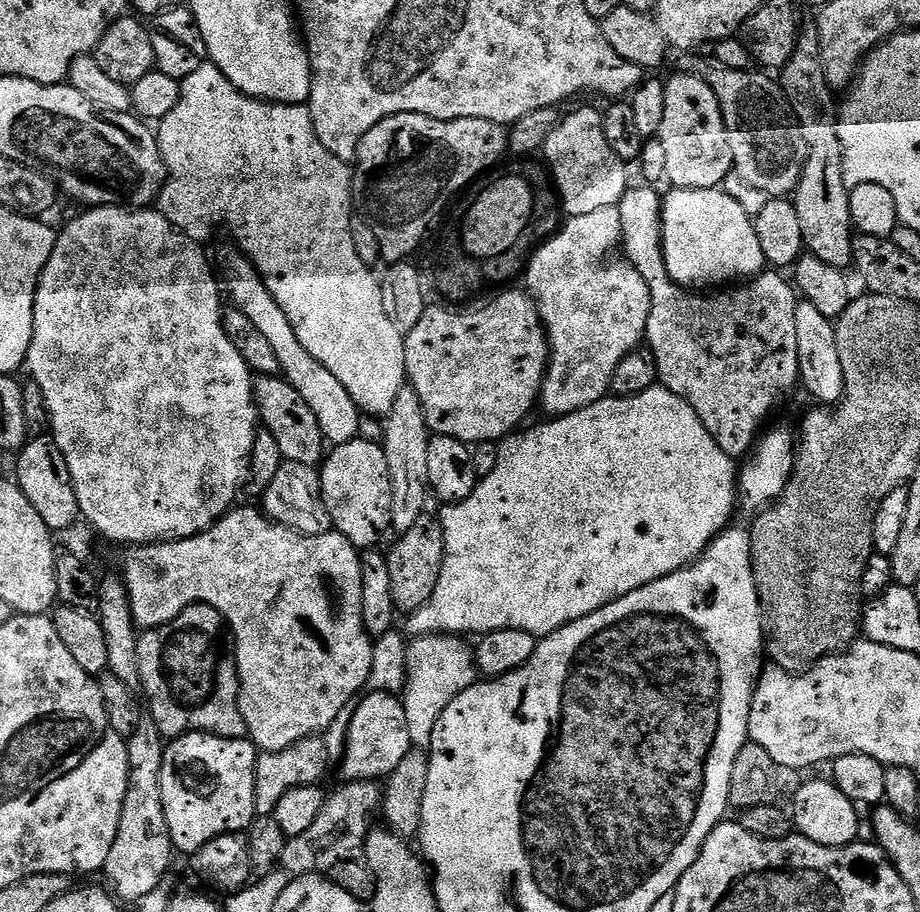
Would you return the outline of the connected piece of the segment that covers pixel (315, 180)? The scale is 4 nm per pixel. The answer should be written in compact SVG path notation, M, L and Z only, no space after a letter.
M211 62L198 66L194 74L180 81L180 97L178 106L166 114L166 118L159 121L156 140L160 144L160 153L164 159L164 171L168 177L164 188L160 192L158 210L169 220L176 229L189 236L191 240L205 242L212 236L216 224L225 224L228 232L233 236L235 247L239 248L252 261L258 274L264 279L266 288L274 296L282 311L290 320L298 341L312 354L318 362L322 362L327 370L334 374L338 381L346 386L346 391L353 398L361 413L372 416L387 417L390 406L394 406L394 398L398 398L398 390L406 387L406 350L404 349L405 333L400 332L386 318L386 310L382 307L382 290L380 280L373 269L358 258L358 250L354 250L352 237L352 221L354 219L354 197L352 194L353 169L345 161L334 158L322 142L314 134L314 122L310 118L310 110L302 104L273 104L267 100L255 100L244 92L240 92L232 85L230 78L218 70L218 66Z

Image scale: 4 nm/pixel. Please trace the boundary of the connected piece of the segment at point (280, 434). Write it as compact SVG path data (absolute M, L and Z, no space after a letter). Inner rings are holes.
M257 375L254 395L259 423L268 428L270 434L274 434L285 461L290 464L302 462L302 466L316 468L326 455L326 441L313 411L306 406L302 395L282 375Z

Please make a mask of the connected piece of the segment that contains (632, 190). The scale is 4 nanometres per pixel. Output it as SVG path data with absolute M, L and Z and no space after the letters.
M652 186L641 187L629 187L628 193L620 199L618 205L618 240L621 245L624 243L623 259L627 260L629 264L632 264L634 270L638 270L638 274L642 274L642 278L646 278L646 286L650 286L650 318L646 322L644 340L646 341L646 347L651 350L656 359L658 381L663 388L670 390L674 394L678 394L678 398L682 398L682 402L686 402L692 407L694 414L698 414L698 418L702 418L706 430L710 430L710 438L714 438L714 442L718 442L718 446L722 446L722 450L726 450L728 456L733 458L747 457L755 449L758 443L758 437L765 431L766 425L764 423L767 422L768 415L775 410L776 403L792 387L797 387L800 378L800 367L798 366L798 334L794 330L794 310L798 303L797 289L789 281L788 285L780 277L783 275L776 270L765 270L759 276L751 277L743 286L732 286L727 290L716 290L711 294L701 294L699 291L689 290L683 288L680 284L676 284L674 278L670 278L670 274L666 270L666 262L664 261L664 214L662 211L661 193L656 193L657 189Z

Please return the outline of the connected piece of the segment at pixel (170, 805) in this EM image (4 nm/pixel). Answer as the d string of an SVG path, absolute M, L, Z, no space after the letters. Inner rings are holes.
M189 732L187 736L177 736L164 749L164 761L162 762L162 806L166 810L166 826L170 826L170 838L172 847L177 853L186 852L193 854L210 842L211 839L218 838L219 835L230 834L231 832L243 833L251 828L253 820L256 819L256 803L254 794L256 793L256 758L258 749L251 740L227 740L221 736L210 736L207 732Z

